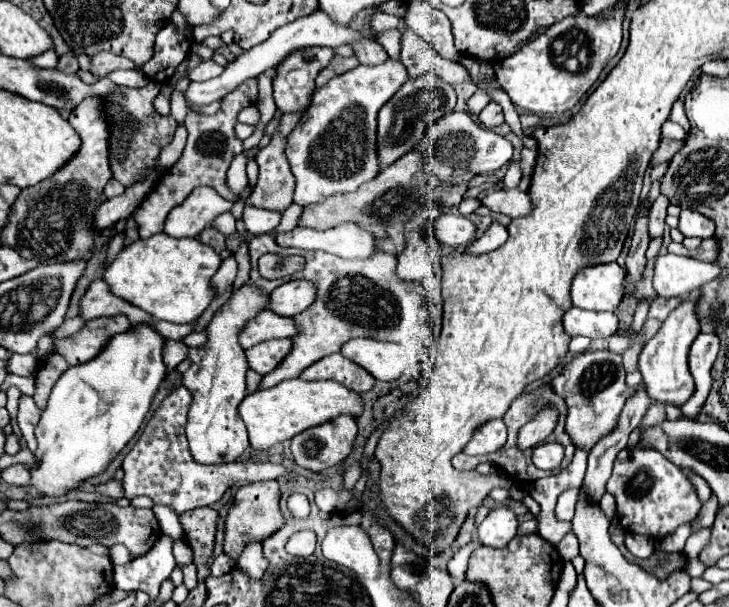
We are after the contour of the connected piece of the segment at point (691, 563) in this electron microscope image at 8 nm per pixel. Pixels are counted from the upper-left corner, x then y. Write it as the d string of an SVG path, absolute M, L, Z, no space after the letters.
M688 558L685 571L691 578L698 578L701 577L708 568L709 567L701 563L698 558Z

